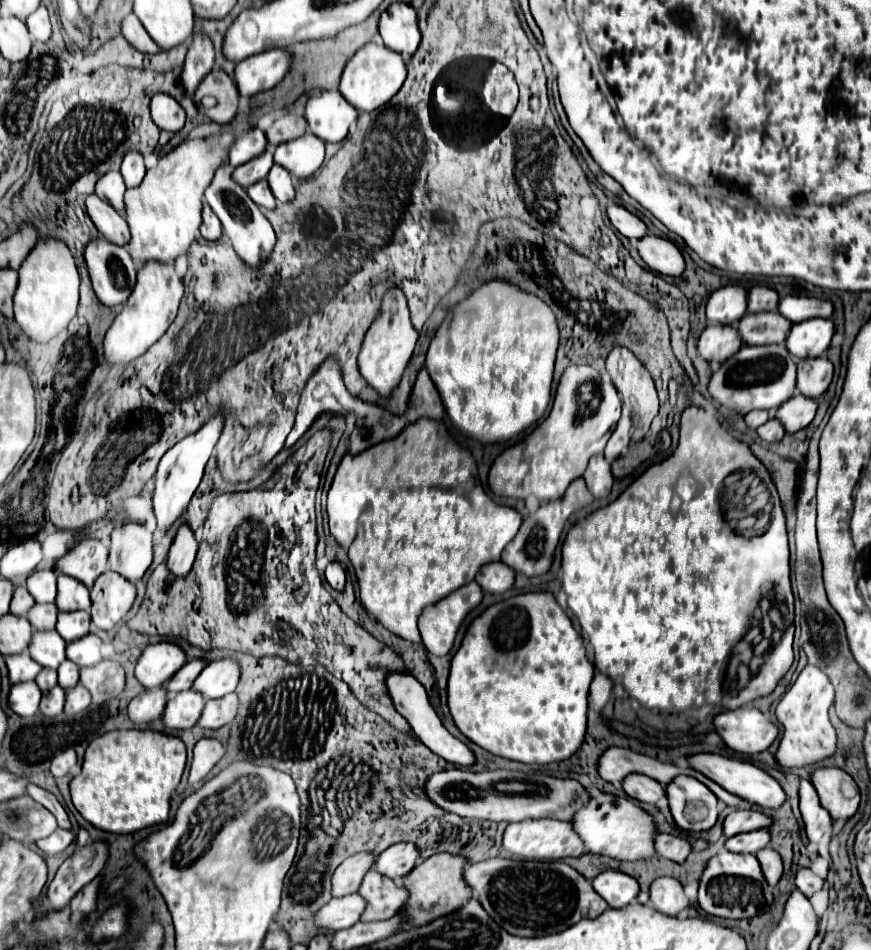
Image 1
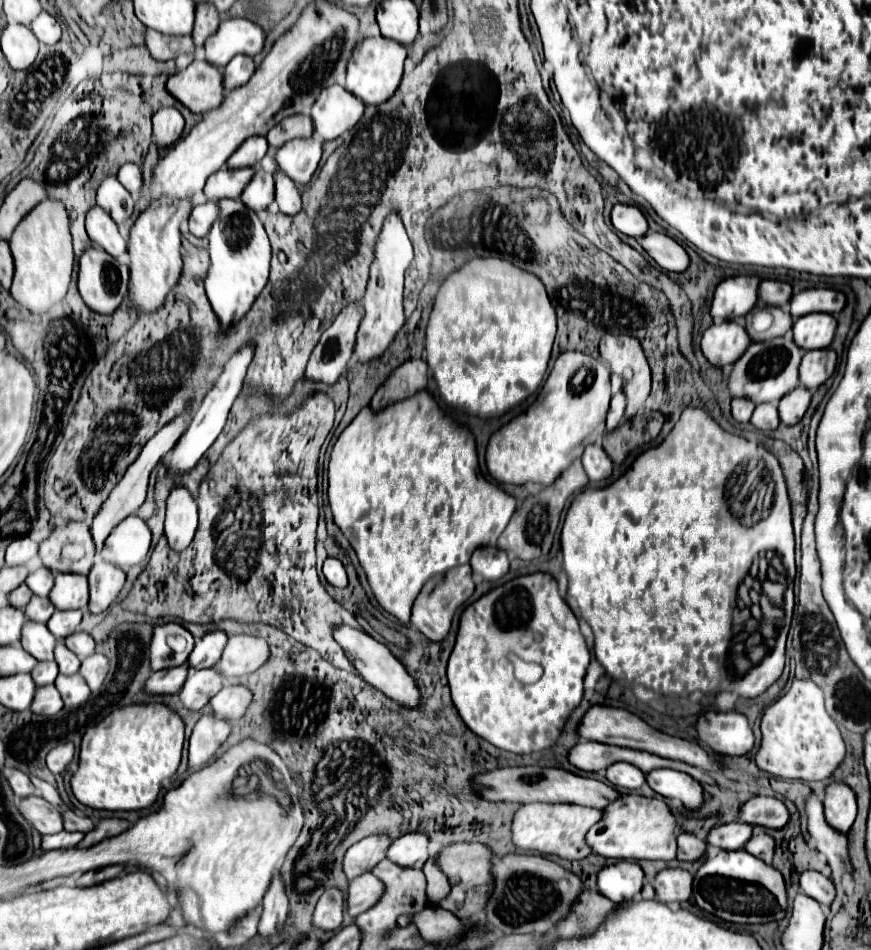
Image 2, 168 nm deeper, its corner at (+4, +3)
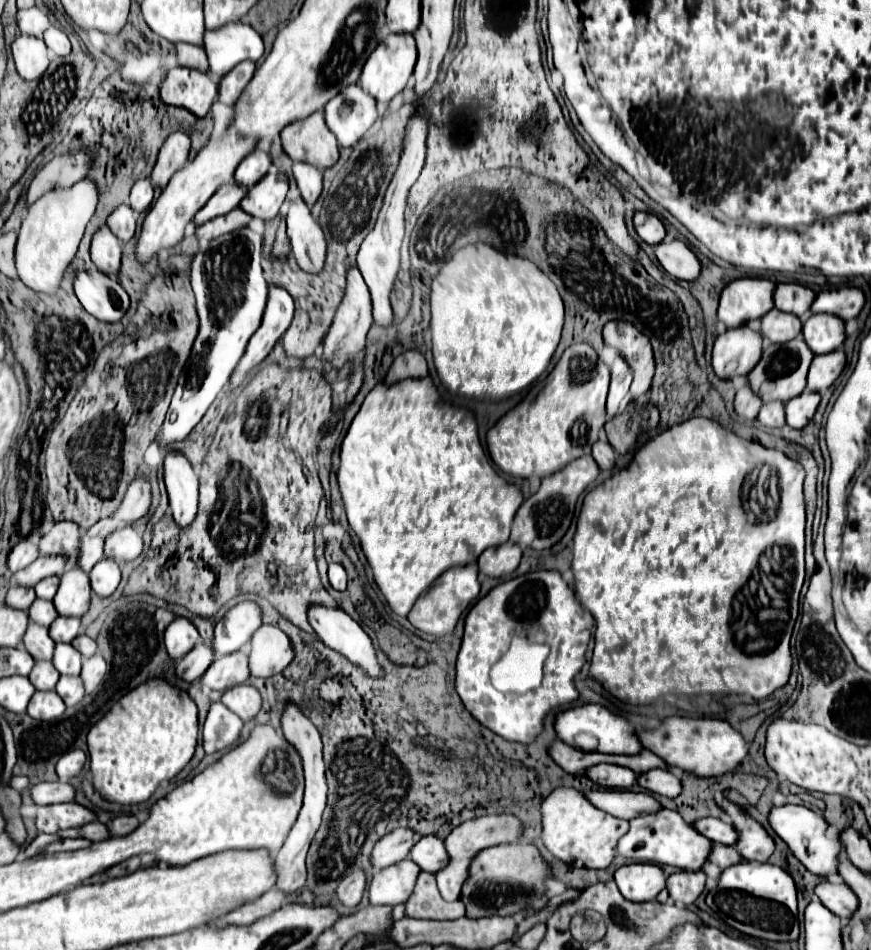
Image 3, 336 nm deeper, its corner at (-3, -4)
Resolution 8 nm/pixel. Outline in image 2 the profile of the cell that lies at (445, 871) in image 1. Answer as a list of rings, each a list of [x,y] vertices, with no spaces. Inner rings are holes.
[[[468,842],[468,844],[452,844],[448,848],[444,848],[440,852],[438,864],[440,868],[446,872],[446,876],[450,878],[452,884],[452,892],[438,904],[444,910],[454,912],[456,916],[460,916],[462,920],[472,918],[474,914],[478,914],[480,910],[486,908],[490,896],[492,896],[492,888],[494,888],[494,878],[492,878],[492,850],[486,844],[480,842]]]

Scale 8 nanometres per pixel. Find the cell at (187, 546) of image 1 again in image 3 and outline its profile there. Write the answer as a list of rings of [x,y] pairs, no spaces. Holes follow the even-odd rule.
[[[169,451],[165,457],[165,485],[173,519],[179,527],[187,529],[197,515],[197,473],[177,451]]]

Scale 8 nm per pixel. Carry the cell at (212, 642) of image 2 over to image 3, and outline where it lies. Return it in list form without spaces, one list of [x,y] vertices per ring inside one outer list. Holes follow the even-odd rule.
[[[243,601],[235,605],[223,621],[215,625],[215,637],[213,637],[213,651],[215,655],[231,655],[245,647],[253,633],[261,627],[261,613],[259,607],[251,601]]]

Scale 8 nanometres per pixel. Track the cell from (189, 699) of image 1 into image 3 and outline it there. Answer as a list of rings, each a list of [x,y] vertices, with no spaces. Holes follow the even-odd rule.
[[[247,649],[217,657],[201,677],[201,685],[211,691],[227,691],[249,679]]]

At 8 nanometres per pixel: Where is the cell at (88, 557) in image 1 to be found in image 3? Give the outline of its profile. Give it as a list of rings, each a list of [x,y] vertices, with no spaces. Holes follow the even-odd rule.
[[[61,521],[41,539],[39,551],[41,555],[63,555],[69,567],[77,567],[79,539],[79,527],[71,521]]]

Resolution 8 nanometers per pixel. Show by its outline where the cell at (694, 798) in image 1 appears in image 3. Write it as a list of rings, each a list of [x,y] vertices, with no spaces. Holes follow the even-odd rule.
[[[665,769],[647,771],[645,775],[639,777],[639,785],[651,793],[657,793],[657,795],[663,795],[669,799],[679,797],[683,791],[681,779],[675,777],[671,771],[665,771]]]

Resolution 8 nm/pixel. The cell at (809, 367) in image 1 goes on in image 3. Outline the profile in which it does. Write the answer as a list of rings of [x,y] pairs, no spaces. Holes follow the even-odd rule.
[[[843,349],[825,355],[815,355],[807,377],[807,391],[815,391],[815,393],[827,391],[833,385],[833,381],[841,375],[843,367],[845,367]]]

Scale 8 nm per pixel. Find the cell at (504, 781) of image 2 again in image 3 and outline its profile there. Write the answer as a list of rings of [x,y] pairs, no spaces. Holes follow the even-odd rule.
[[[589,789],[581,793],[597,809],[627,821],[661,809],[661,805],[649,793],[635,793],[635,791],[621,791],[621,789]]]

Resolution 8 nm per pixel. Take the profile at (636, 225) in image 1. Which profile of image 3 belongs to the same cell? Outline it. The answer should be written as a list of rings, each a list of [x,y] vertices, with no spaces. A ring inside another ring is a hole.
[[[645,211],[645,213],[635,213],[635,217],[633,217],[633,227],[635,227],[635,231],[637,231],[637,235],[645,241],[645,243],[649,243],[649,245],[657,245],[657,243],[661,243],[663,241],[663,237],[665,237],[665,227],[663,227],[663,223],[659,221],[659,217],[655,215],[655,213],[651,213],[651,211]]]

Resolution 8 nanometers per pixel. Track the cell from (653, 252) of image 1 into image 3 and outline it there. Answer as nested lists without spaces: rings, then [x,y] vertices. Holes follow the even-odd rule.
[[[661,241],[655,245],[655,255],[661,267],[675,279],[695,281],[699,277],[701,265],[695,253],[681,241]]]

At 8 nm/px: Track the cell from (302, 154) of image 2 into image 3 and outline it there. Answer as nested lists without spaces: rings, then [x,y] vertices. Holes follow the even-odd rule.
[[[293,163],[293,175],[295,175],[295,181],[297,181],[297,187],[305,199],[307,205],[313,205],[317,201],[317,197],[321,195],[321,189],[323,189],[323,173],[309,165],[309,163]]]

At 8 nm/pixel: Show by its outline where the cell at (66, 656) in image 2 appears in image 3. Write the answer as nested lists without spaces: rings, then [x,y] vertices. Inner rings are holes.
[[[59,643],[55,647],[55,655],[53,655],[53,665],[61,675],[79,675],[81,671],[81,653],[69,645],[69,643]]]

